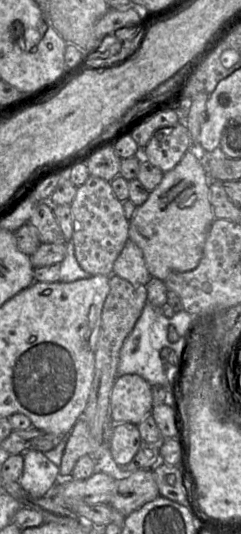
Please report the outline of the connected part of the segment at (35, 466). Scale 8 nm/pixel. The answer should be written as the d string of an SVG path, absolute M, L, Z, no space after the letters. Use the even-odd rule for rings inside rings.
M28 449L23 453L23 472L17 482L31 498L50 494L54 485L62 478L59 466L49 460L44 452Z

